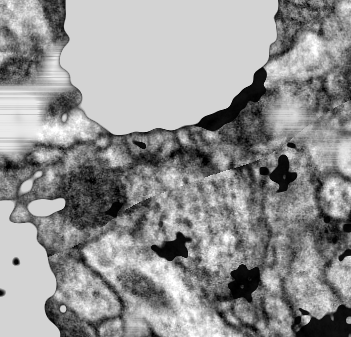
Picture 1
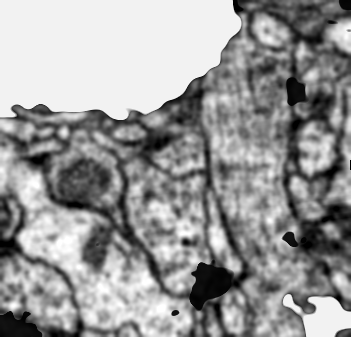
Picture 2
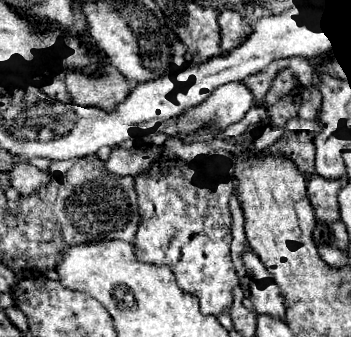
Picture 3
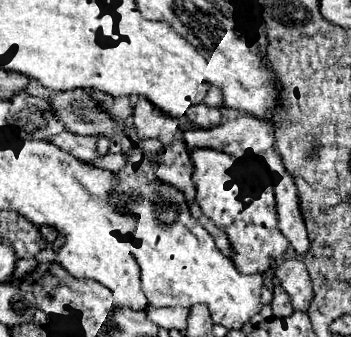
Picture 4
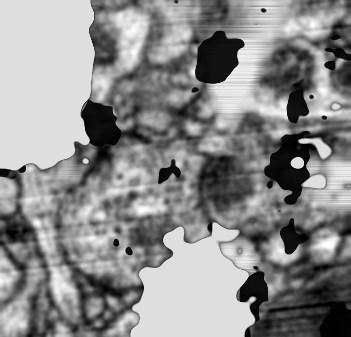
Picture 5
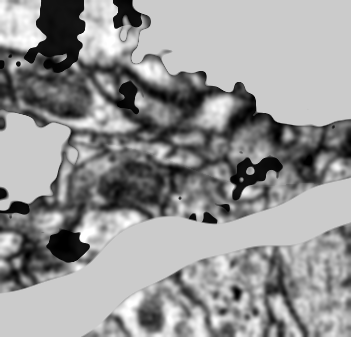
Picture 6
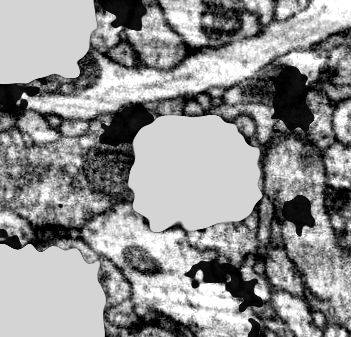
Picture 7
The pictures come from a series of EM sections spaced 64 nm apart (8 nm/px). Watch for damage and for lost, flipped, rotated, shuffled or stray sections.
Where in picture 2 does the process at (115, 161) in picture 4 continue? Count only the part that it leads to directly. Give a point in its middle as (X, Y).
(35, 149)

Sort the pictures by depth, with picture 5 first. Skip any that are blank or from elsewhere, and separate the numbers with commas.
5, 1, 7, 3, 6, 2, 4

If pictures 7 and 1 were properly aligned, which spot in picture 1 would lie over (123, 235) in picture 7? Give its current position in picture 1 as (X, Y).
(118, 253)

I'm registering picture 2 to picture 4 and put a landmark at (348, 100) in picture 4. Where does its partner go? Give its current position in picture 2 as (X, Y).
(283, 121)

